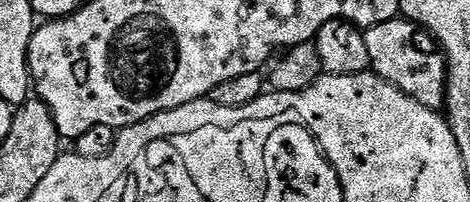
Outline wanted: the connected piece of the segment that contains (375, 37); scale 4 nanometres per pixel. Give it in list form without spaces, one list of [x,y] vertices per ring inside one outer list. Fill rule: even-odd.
[[[396,19],[366,30],[365,36],[371,60],[370,72],[405,91],[405,95],[417,99],[417,103],[425,107],[436,111],[444,108],[447,99],[447,57],[427,30],[409,20]]]

